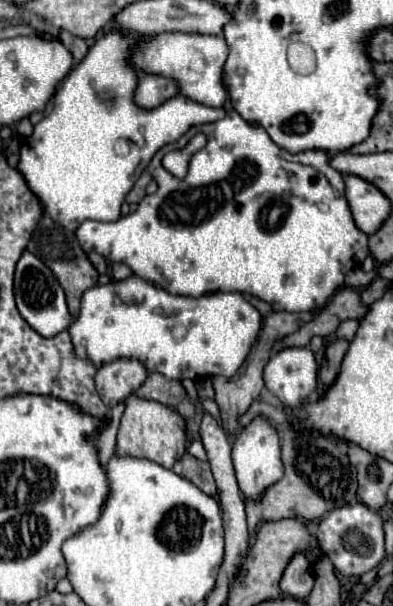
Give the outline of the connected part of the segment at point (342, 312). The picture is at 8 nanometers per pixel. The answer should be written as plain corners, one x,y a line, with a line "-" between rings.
342,288
338,294
334,294
332,302
328,302
322,312
316,314
316,318
312,318
308,324
304,324
302,328
298,328
294,334
288,334
286,338
280,340
280,348
304,348
308,346
308,342
312,340
312,336
320,336
320,338
330,338
340,322
354,318
360,320
368,314
368,306
362,304
360,292
354,288

